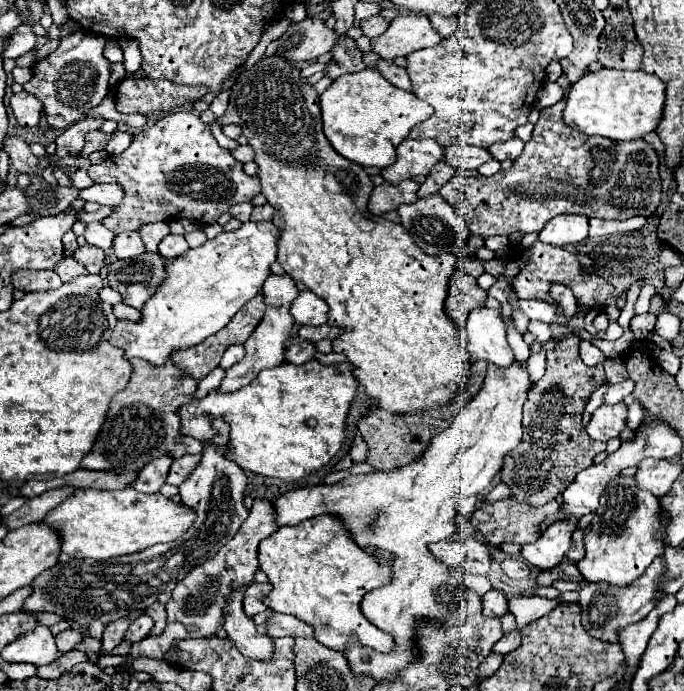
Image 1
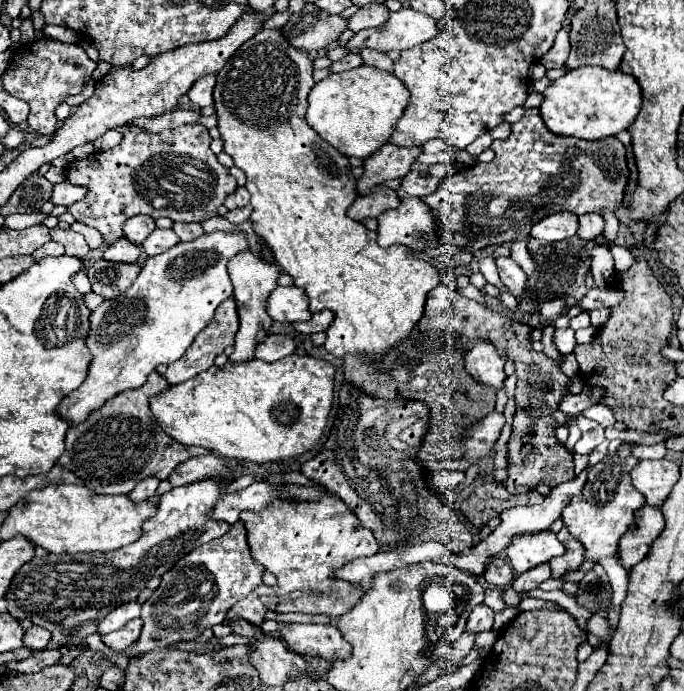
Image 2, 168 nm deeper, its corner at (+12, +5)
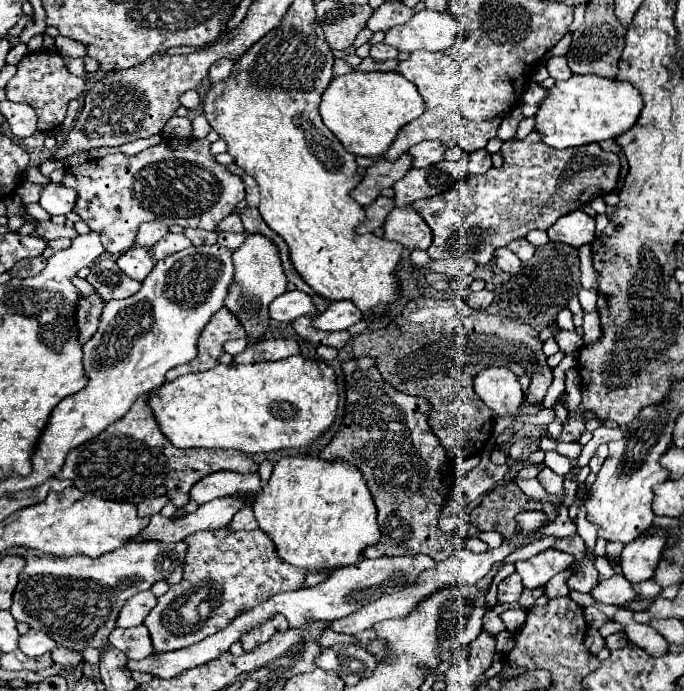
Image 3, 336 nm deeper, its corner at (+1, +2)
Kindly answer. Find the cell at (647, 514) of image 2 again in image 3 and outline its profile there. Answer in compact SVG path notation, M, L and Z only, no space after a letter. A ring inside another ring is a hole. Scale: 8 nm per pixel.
M657 530L653 534L643 532L635 542L631 542L623 548L621 568L623 568L623 576L631 584L651 580L651 576L661 560L665 540L667 540L667 536L663 532L657 532Z

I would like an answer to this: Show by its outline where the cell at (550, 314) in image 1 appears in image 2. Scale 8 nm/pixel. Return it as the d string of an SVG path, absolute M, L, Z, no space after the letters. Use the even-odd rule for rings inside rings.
M498 257L496 267L502 283L512 291L516 299L520 299L526 293L526 273L510 257Z

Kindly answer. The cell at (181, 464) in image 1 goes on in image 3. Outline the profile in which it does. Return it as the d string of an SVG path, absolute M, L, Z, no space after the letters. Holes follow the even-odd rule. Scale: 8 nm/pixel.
M221 470L221 472L213 472L209 476L205 476L203 480L199 480L199 484L195 484L189 492L191 500L205 504L209 500L215 498L223 498L223 496L233 496L233 492L259 492L261 490L261 482L259 482L259 474L239 474L239 472L229 472L229 470Z

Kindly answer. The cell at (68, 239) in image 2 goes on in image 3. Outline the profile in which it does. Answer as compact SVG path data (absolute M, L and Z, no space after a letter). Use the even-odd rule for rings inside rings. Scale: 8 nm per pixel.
M41 220L35 234L43 240L55 240L55 238L69 238L75 240L79 234L75 228L69 228L65 224L53 224L51 220Z

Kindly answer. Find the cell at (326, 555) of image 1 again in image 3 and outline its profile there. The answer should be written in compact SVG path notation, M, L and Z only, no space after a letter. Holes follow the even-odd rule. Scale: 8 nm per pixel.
M285 456L273 466L271 480L263 486L253 506L259 528L273 540L283 562L313 574L331 574L337 568L351 566L363 558L365 548L375 546L381 538L377 526L377 510L369 488L357 468L343 462L323 462L319 458Z

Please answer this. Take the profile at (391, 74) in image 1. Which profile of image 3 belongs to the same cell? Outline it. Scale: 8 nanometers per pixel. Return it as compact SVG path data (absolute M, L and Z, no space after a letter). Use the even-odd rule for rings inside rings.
M375 44L375 46L371 46L371 58L373 60L395 60L397 50L387 44Z

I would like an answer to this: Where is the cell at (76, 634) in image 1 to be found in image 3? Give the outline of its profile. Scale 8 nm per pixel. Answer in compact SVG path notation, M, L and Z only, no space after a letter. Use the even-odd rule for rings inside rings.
M29 630L27 634L23 634L19 638L19 650L27 656L41 656L45 652L55 650L57 644L53 638L49 638L45 632L41 630Z

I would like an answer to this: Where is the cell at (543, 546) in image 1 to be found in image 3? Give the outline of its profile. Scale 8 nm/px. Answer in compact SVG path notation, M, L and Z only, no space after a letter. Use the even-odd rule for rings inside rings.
M547 548L529 560L515 562L515 570L523 578L523 586L533 590L537 586L545 586L555 574L565 570L573 560L575 558L567 552L561 552L557 548Z

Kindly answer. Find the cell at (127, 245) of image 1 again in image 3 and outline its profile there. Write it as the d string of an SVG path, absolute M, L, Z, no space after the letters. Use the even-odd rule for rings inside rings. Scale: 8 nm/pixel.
M131 246L125 254L119 256L117 260L117 266L131 278L135 280L145 280L147 274L151 272L153 268L153 256L147 248L141 248L141 246Z

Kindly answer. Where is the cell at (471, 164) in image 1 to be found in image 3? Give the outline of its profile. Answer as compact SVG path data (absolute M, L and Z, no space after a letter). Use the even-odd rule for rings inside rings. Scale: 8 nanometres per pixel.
M427 140L409 148L409 154L413 156L413 168L427 168L445 158L445 146L439 140Z

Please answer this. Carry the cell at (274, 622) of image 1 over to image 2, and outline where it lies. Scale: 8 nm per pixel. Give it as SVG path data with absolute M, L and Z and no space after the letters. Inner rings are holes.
M284 623L280 629L284 641L290 645L290 649L302 657L320 657L326 661L336 661L336 659L348 659L352 653L352 647L348 641L344 641L342 633L334 625L300 625L300 623Z

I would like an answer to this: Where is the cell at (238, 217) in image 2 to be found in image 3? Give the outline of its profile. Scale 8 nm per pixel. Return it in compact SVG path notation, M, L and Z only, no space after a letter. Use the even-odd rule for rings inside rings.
M229 214L221 224L219 224L219 228L217 228L219 232L221 230L227 230L227 232L243 232L245 228L243 228L243 222L241 222L241 218L239 218L239 214Z

